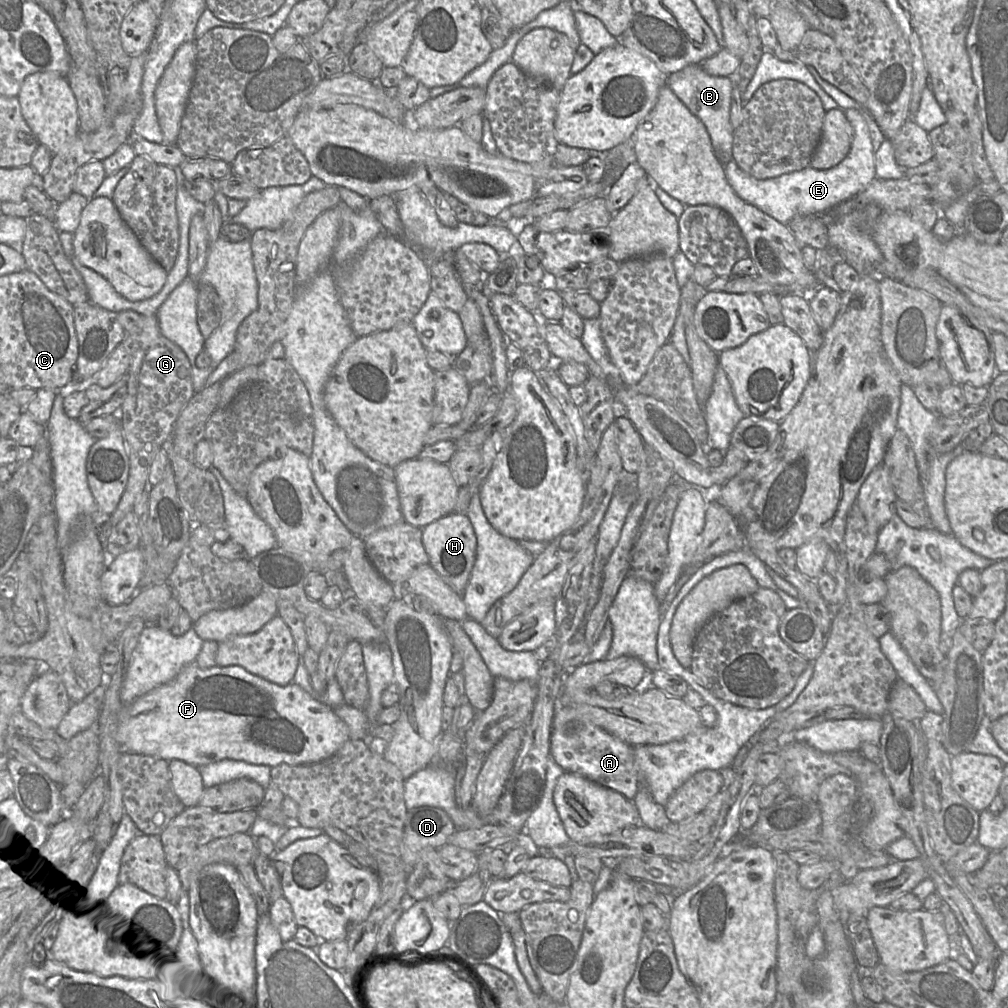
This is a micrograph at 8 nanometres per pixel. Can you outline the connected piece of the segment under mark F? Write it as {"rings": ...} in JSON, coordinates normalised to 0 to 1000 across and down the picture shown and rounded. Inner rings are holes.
{"rings":[[[189,658],[185,660],[168,678],[152,684],[133,694],[127,700],[123,701],[121,697],[115,733],[125,746],[151,750],[165,755],[180,754],[193,761],[199,761],[219,754],[236,754],[243,755],[247,758],[272,761],[277,758],[301,759],[318,756],[337,744],[347,731],[344,719],[331,707],[329,702],[313,694],[293,678],[279,681],[252,670],[237,660],[213,660],[209,663],[200,664],[193,658]]]}

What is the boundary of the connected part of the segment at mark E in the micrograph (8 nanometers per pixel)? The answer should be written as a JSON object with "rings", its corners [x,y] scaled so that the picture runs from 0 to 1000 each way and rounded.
{"rings":[[[842,113],[846,139],[840,155],[821,169],[801,167],[773,176],[752,179],[736,170],[728,159],[718,164],[719,176],[729,192],[777,223],[791,214],[818,213],[854,190],[868,176],[868,153],[861,125],[854,113]]]}

